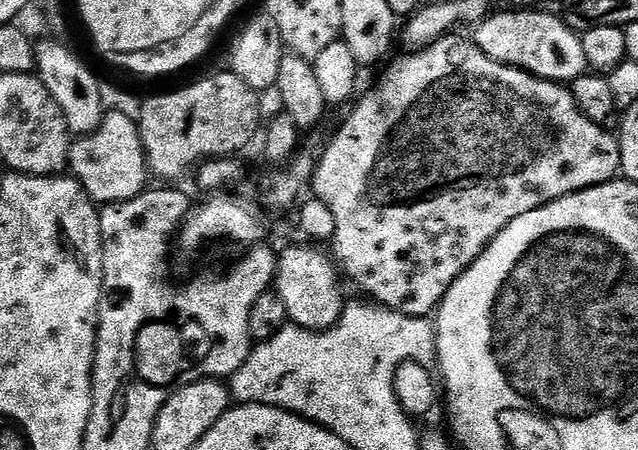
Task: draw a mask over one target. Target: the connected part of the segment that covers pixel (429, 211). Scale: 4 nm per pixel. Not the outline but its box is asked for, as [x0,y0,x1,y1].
[310,34,621,318]

